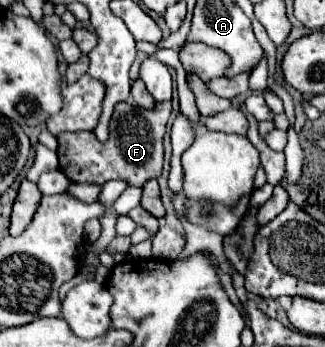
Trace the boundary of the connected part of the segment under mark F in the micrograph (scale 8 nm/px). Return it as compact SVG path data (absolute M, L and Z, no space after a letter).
M120 101L110 119L110 139L100 143L92 131L74 131L58 135L60 171L74 183L106 183L110 179L126 181L130 187L142 187L148 179L158 179L162 173L162 137L170 117L170 101L156 103L154 109L138 107L130 101Z

